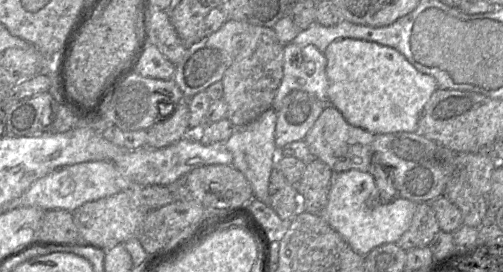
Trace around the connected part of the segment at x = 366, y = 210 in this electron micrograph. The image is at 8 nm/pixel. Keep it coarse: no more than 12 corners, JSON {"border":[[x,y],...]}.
{"border":[[369,171],[335,173],[320,214],[366,256],[397,242],[417,203]]}

